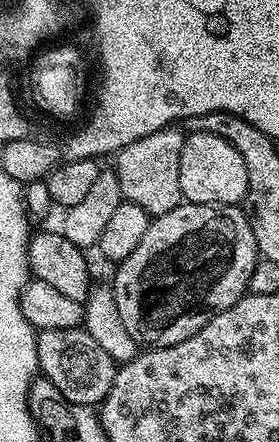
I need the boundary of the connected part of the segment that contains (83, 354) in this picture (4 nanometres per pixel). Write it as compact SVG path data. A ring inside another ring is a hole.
M84 327L40 330L37 334L37 368L40 376L59 387L63 400L94 407L100 406L109 394L118 371L111 355L91 339Z

